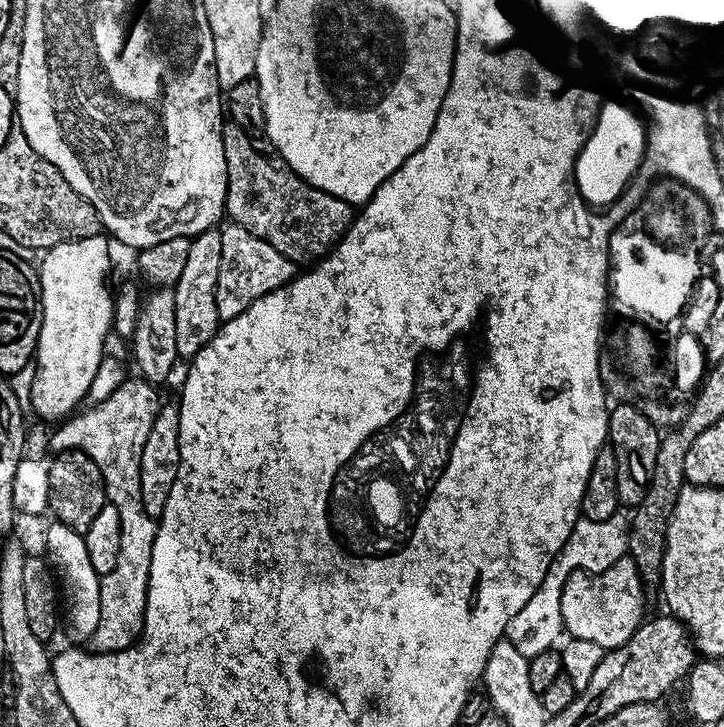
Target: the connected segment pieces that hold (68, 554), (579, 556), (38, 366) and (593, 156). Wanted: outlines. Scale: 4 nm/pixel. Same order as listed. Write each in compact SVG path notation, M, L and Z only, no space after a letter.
M52 522L48 533L44 536L44 544L48 547L47 559L62 585L62 596L68 599L68 636L72 642L91 641L94 626L98 626L98 610L100 609L100 576L94 570L86 551L83 535L70 526Z
M618 510L606 522L590 522L586 519L576 521L574 530L570 530L570 538L566 538L566 546L554 558L550 570L546 570L546 578L534 590L534 598L510 618L506 638L527 660L532 660L534 654L542 654L546 649L553 647L556 639L564 632L562 622L562 590L575 572L601 572L614 562L625 559L628 556L628 526L630 520L623 511Z
M101 234L99 236L91 236L90 238L78 238L77 240L67 240L66 242L58 242L58 246L47 249L43 253L44 261L38 264L38 275L40 278L40 333L36 339L36 355L34 357L34 371L32 373L32 384L28 387L26 400L32 403L32 408L44 420L63 421L77 409L81 407L80 399L83 401L88 395L90 386L94 382L94 374L98 374L98 366L104 361L105 354L103 352L103 342L105 337L113 331L112 306L113 293L108 290L110 287L109 272L110 260L107 257L107 242L109 237Z
M608 108L604 120L600 121L600 132L596 132L592 144L584 145L576 160L576 185L585 203L594 208L607 206L612 196L619 192L624 176L631 172L639 152L640 128L636 128L636 121L623 108Z

